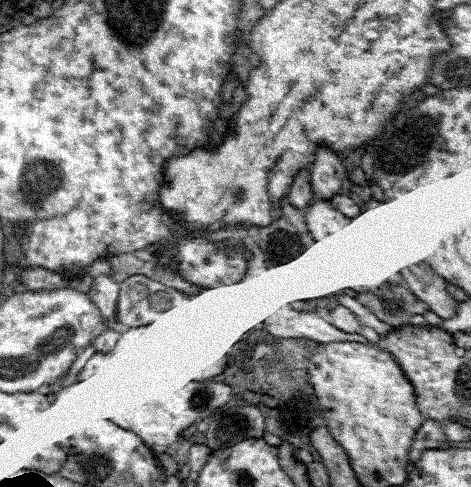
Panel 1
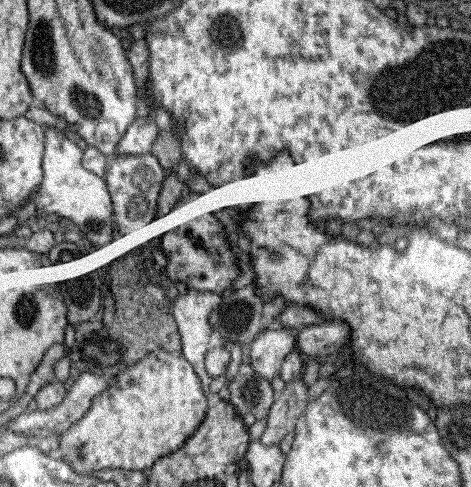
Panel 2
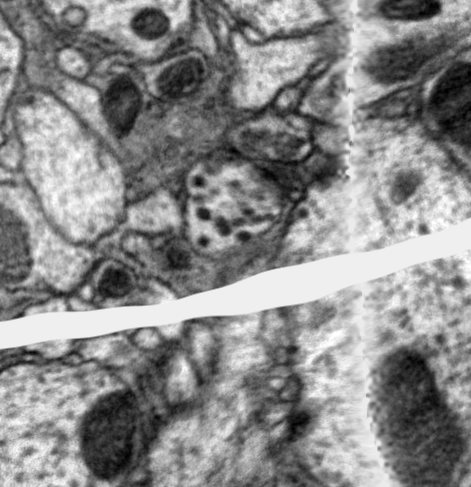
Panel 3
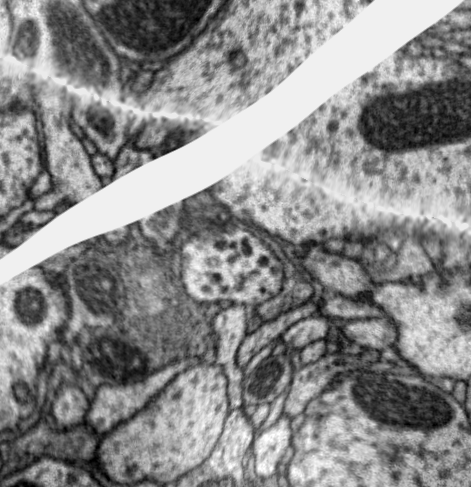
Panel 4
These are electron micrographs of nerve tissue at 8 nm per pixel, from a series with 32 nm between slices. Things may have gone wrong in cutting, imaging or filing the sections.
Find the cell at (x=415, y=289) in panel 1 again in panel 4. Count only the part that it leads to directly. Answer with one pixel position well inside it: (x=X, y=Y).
(x=310, y=380)

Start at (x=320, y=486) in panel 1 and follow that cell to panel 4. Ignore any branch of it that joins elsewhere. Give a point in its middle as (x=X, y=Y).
(x=72, y=406)

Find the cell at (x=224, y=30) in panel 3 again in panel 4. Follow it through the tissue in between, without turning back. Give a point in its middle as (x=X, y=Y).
(x=36, y=219)

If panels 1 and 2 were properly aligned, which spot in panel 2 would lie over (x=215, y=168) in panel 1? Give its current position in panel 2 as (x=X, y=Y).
(x=298, y=223)

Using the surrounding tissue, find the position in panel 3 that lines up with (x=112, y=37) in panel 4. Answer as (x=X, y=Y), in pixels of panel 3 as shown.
(x=441, y=76)

